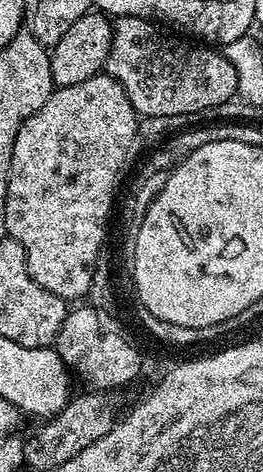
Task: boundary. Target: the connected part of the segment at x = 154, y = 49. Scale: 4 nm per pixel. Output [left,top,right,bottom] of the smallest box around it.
[106,16,237,117]

